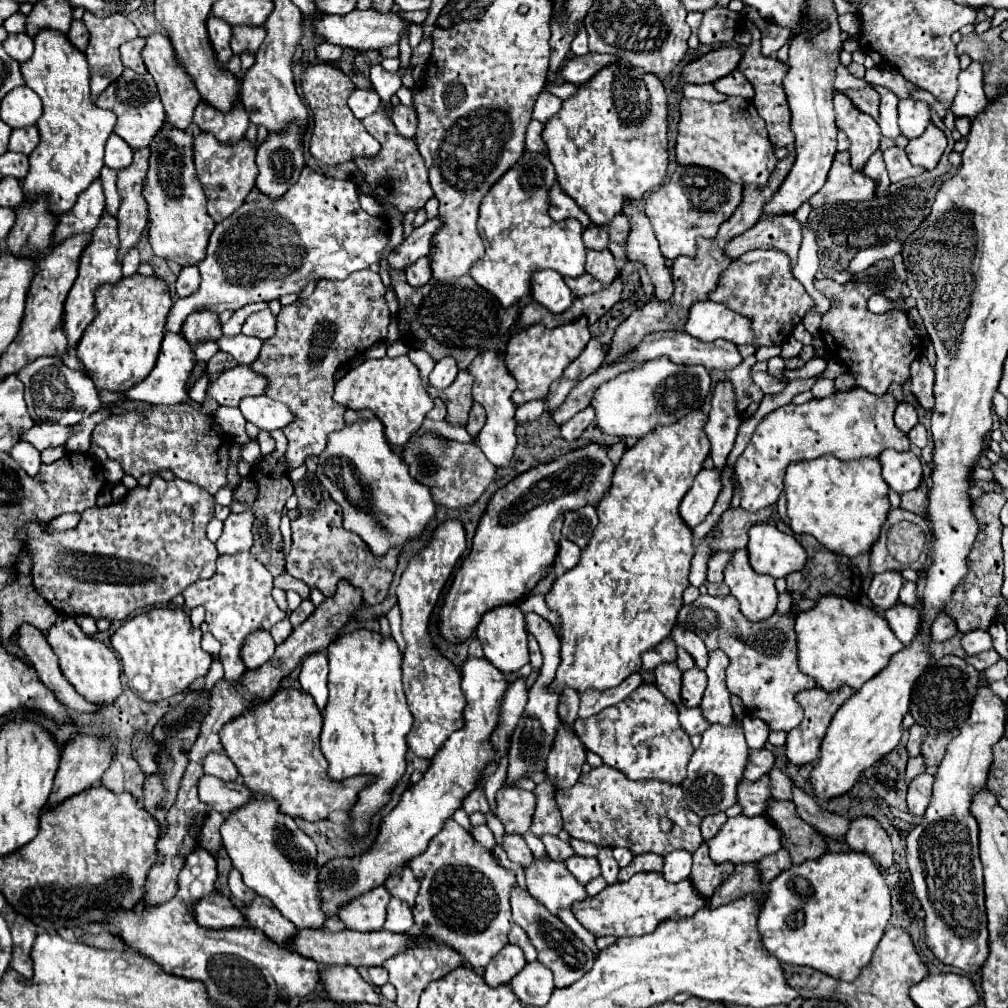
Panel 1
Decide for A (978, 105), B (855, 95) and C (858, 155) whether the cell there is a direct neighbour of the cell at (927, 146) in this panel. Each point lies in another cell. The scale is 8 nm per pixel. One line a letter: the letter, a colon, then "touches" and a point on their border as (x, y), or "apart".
A: apart
B: apart
C: apart

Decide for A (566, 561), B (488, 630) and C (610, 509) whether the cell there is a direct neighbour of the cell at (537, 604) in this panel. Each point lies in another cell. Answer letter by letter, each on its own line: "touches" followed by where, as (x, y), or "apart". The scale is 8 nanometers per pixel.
A: apart
B: touches (520, 609)
C: touches (556, 611)

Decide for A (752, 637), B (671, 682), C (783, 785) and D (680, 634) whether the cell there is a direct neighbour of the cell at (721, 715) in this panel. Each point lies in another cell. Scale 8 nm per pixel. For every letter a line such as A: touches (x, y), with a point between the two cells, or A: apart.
A: touches (727, 668)
B: apart
C: apart
D: touches (707, 661)

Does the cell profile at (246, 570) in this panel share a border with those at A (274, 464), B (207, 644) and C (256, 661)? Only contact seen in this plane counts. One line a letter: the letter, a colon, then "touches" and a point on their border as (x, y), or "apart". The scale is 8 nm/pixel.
A: touches (263, 564)
B: touches (217, 640)
C: touches (243, 643)

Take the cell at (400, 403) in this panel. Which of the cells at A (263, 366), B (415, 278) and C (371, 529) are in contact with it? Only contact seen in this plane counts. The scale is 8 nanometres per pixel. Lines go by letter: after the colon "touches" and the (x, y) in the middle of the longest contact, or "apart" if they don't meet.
A: touches (335, 400)
B: apart
C: touches (384, 433)

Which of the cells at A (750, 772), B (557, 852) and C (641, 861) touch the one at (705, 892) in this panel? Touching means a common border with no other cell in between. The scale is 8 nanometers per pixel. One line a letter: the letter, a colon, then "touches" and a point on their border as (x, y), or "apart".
A: apart
B: apart
C: apart

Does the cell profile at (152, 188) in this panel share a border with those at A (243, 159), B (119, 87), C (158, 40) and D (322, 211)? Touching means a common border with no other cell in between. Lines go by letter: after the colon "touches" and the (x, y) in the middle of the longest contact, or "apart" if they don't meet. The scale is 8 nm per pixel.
A: touches (200, 183)
B: touches (156, 134)
C: touches (175, 127)
D: touches (207, 245)

